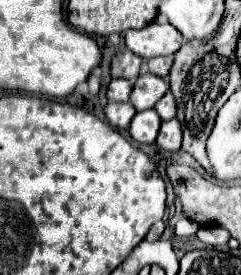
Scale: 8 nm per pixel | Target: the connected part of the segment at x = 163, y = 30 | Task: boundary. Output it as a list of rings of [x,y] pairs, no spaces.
[[[151,22],[141,30],[127,30],[123,38],[125,38],[125,46],[145,60],[155,56],[175,54],[183,44],[181,32],[169,22],[165,24]]]

